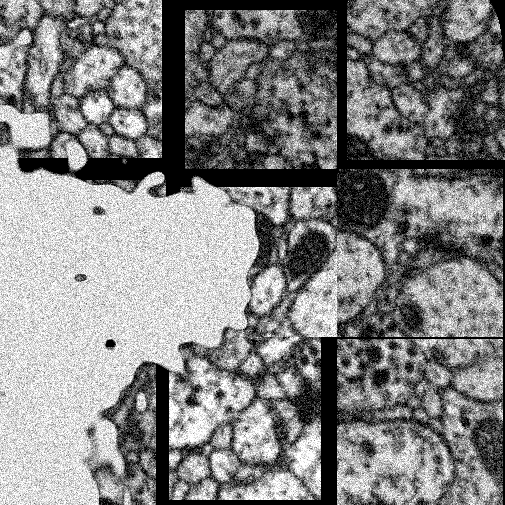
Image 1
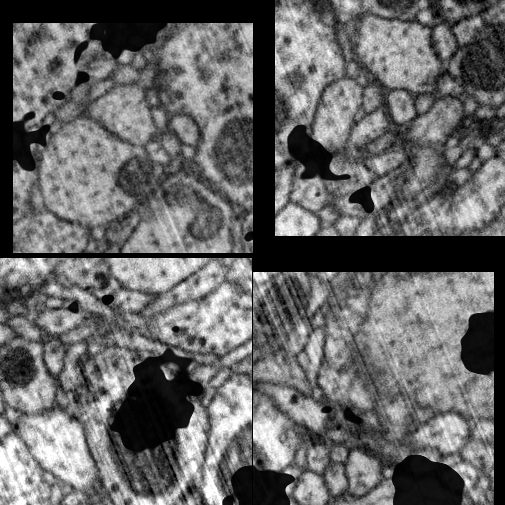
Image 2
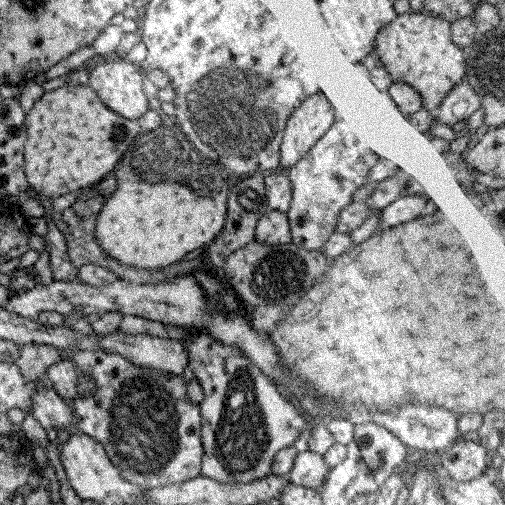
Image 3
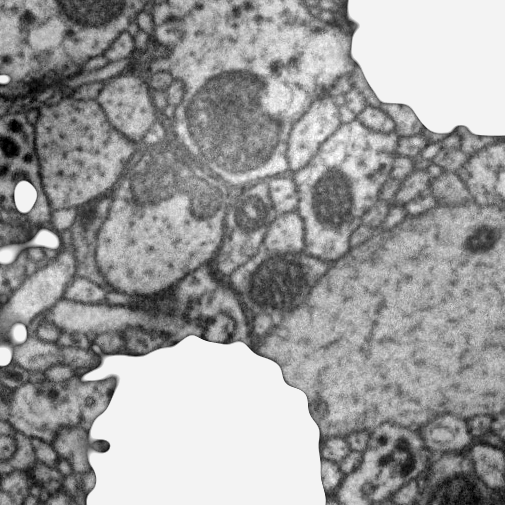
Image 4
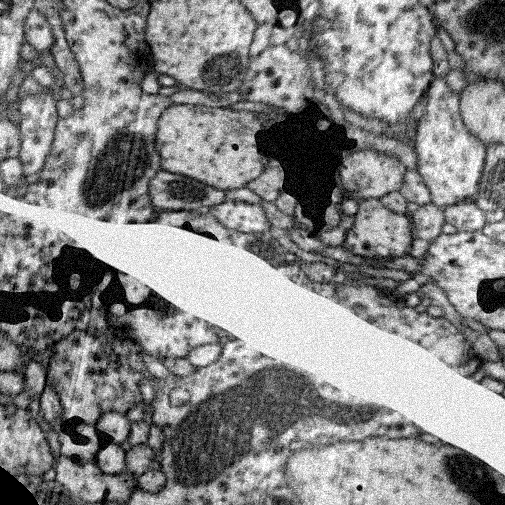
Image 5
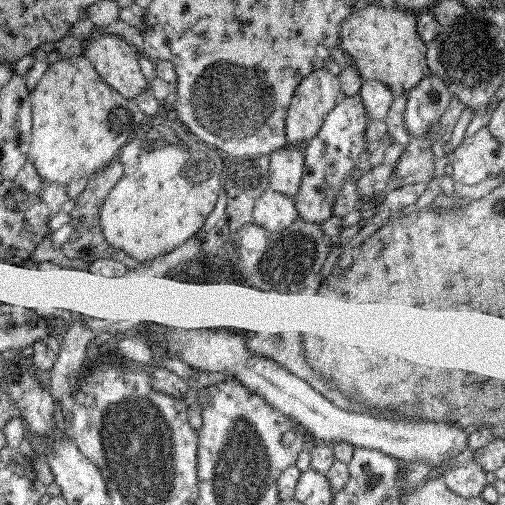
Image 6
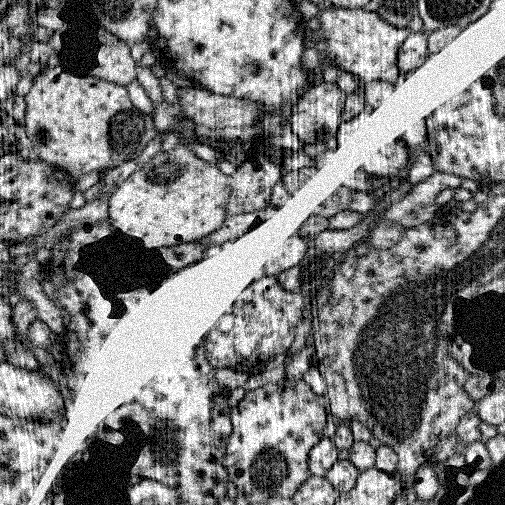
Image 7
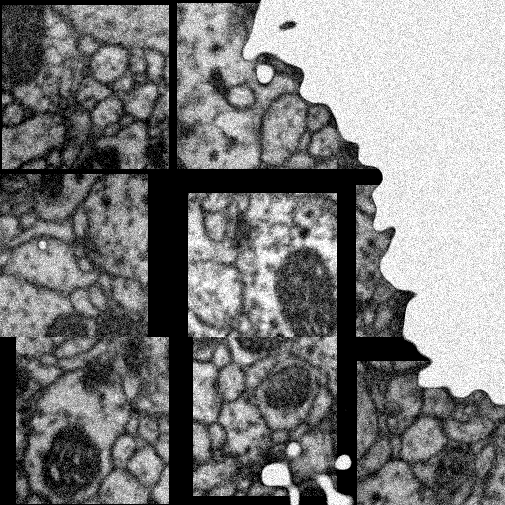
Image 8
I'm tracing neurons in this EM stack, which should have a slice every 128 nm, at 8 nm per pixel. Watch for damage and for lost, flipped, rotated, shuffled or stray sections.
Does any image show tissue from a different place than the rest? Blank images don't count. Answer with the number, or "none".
none

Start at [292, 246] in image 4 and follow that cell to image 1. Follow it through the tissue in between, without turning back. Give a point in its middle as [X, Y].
[268, 287]

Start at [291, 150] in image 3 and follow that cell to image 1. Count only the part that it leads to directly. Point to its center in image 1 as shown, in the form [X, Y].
[255, 440]

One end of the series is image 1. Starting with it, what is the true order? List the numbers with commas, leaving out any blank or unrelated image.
1, 5, 7, 8, 2, 6, 3, 4

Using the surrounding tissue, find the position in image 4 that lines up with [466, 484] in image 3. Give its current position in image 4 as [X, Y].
[482, 484]

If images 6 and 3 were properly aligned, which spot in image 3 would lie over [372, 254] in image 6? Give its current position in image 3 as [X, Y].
[364, 274]

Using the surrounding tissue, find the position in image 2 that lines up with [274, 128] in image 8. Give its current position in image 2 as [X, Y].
[325, 112]

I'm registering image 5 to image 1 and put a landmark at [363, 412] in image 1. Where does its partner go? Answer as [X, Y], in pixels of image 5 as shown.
[327, 73]

